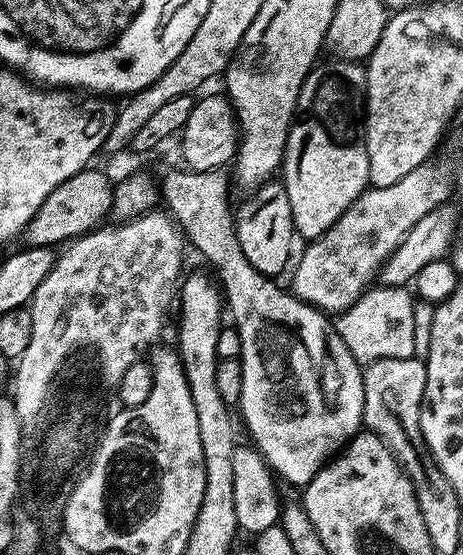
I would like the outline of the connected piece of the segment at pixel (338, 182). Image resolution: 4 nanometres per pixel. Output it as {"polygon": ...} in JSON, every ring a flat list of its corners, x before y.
{"polygon":[[329,59,326,65,314,65,297,100,297,112,287,135,285,160,279,173,287,199,291,199,296,236,306,237,309,243,323,236,361,193,370,188,362,62]]}

